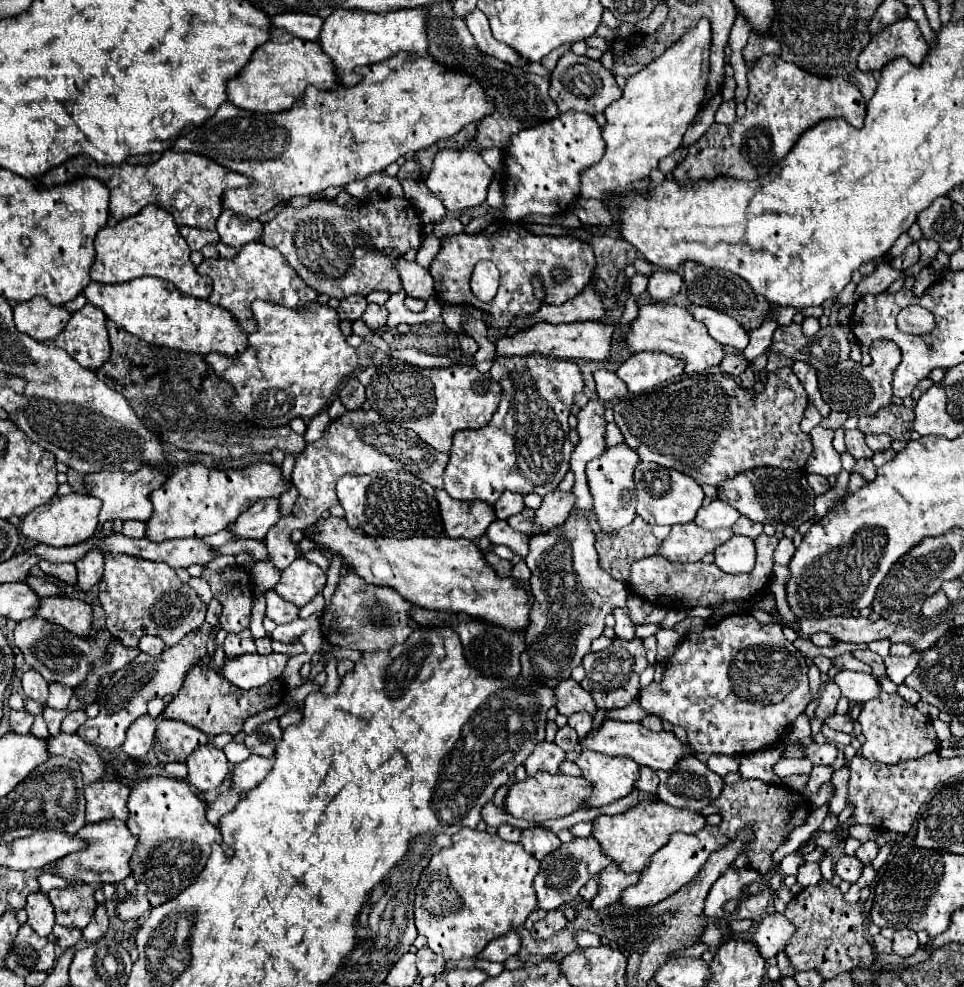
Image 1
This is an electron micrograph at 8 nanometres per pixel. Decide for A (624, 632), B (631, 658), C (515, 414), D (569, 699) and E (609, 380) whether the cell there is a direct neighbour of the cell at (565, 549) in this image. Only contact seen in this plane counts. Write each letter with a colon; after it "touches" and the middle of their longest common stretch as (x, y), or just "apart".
A: touches (620, 608)
B: touches (584, 656)
C: touches (569, 457)
D: touches (560, 681)
E: touches (601, 401)

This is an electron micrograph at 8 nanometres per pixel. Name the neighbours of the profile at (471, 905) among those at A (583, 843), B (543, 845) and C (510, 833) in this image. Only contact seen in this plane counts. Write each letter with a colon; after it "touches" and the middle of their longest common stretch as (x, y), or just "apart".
A: touches (532, 884)
B: touches (528, 851)
C: touches (506, 840)

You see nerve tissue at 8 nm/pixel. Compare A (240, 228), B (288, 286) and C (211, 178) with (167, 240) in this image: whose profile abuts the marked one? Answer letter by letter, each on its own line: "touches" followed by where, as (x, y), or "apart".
A: apart
B: touches (207, 277)
C: touches (145, 206)

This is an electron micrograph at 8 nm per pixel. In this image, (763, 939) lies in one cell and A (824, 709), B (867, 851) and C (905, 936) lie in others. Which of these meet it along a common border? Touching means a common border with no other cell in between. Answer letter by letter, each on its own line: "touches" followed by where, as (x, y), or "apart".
A: apart
B: apart
C: apart

